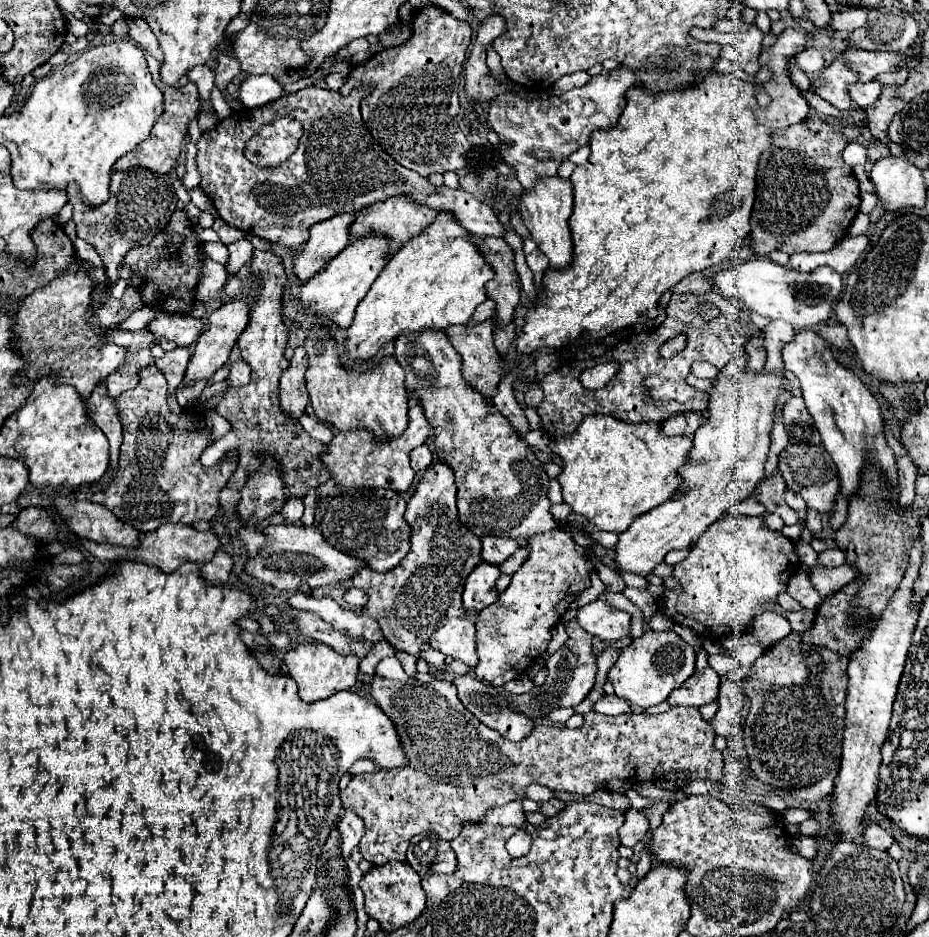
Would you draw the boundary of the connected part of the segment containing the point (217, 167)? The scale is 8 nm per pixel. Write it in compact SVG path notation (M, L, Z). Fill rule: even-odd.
M310 85L270 105L236 111L206 131L196 143L196 163L202 175L200 187L214 201L218 215L232 227L258 235L270 243L298 247L308 241L310 225L344 211L360 211L388 195L404 193L436 211L452 211L464 229L480 237L504 237L506 229L492 207L480 203L462 189L432 187L424 177L398 165L374 141L360 117L360 103L342 97L322 85ZM278 117L294 117L302 123L302 137L294 155L278 167L260 167L244 157L246 143L258 135L262 125Z

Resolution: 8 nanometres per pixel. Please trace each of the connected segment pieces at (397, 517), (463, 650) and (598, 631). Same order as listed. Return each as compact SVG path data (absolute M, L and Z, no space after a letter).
M348 487L328 501L320 531L336 549L360 557L374 571L390 571L410 553L412 527L404 519L406 501L392 489L382 487Z
M450 619L444 627L436 629L430 647L464 661L466 665L476 665L476 629L470 619Z
M602 597L578 609L578 623L600 641L622 641L630 637L630 613L610 607Z

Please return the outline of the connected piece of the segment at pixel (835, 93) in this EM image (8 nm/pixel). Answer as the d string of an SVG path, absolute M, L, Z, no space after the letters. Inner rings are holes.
M840 53L832 65L828 65L818 81L816 81L816 93L832 103L836 109L850 109L852 107L852 97L848 93L848 85L858 83L860 73L852 71L850 65L844 59L844 53Z

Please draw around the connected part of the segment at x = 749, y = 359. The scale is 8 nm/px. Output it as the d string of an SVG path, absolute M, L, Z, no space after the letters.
M758 339L748 341L748 345L746 345L746 367L748 367L748 371L752 371L752 373L762 371L764 361L766 361L766 351L764 351L762 343Z

